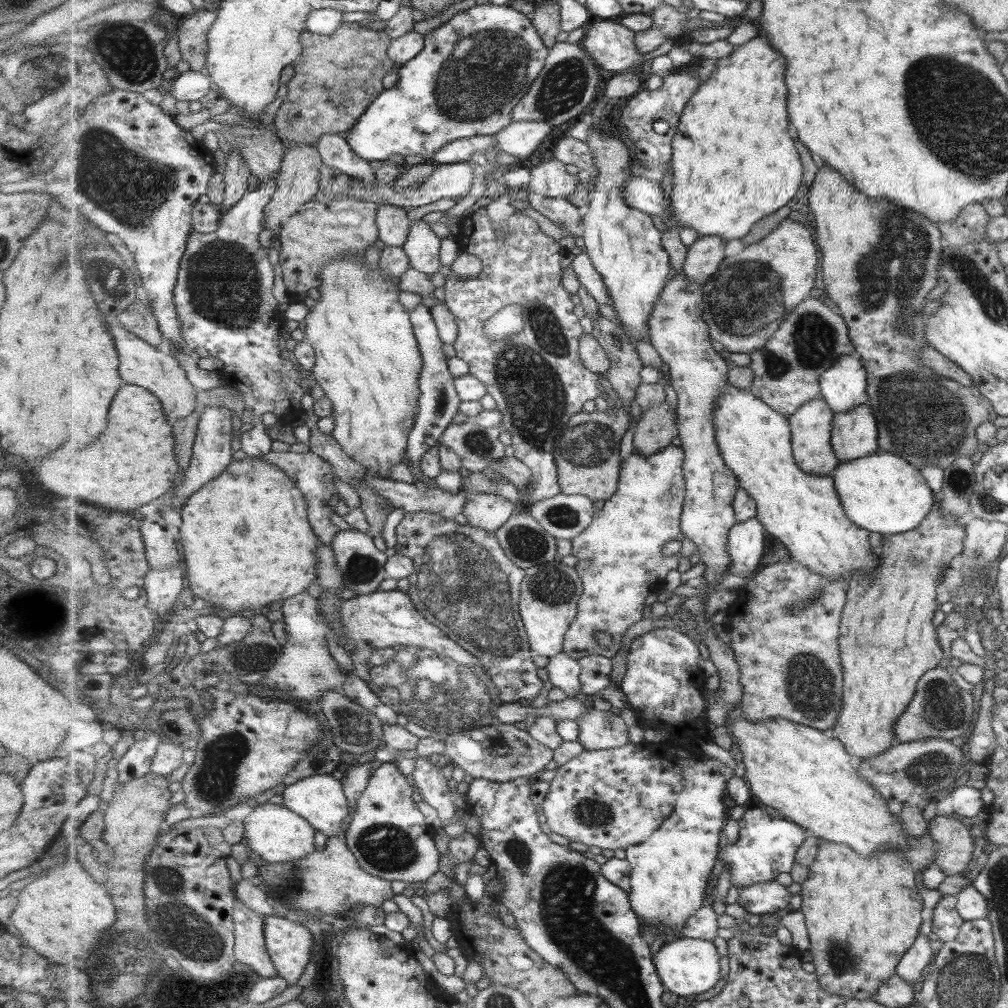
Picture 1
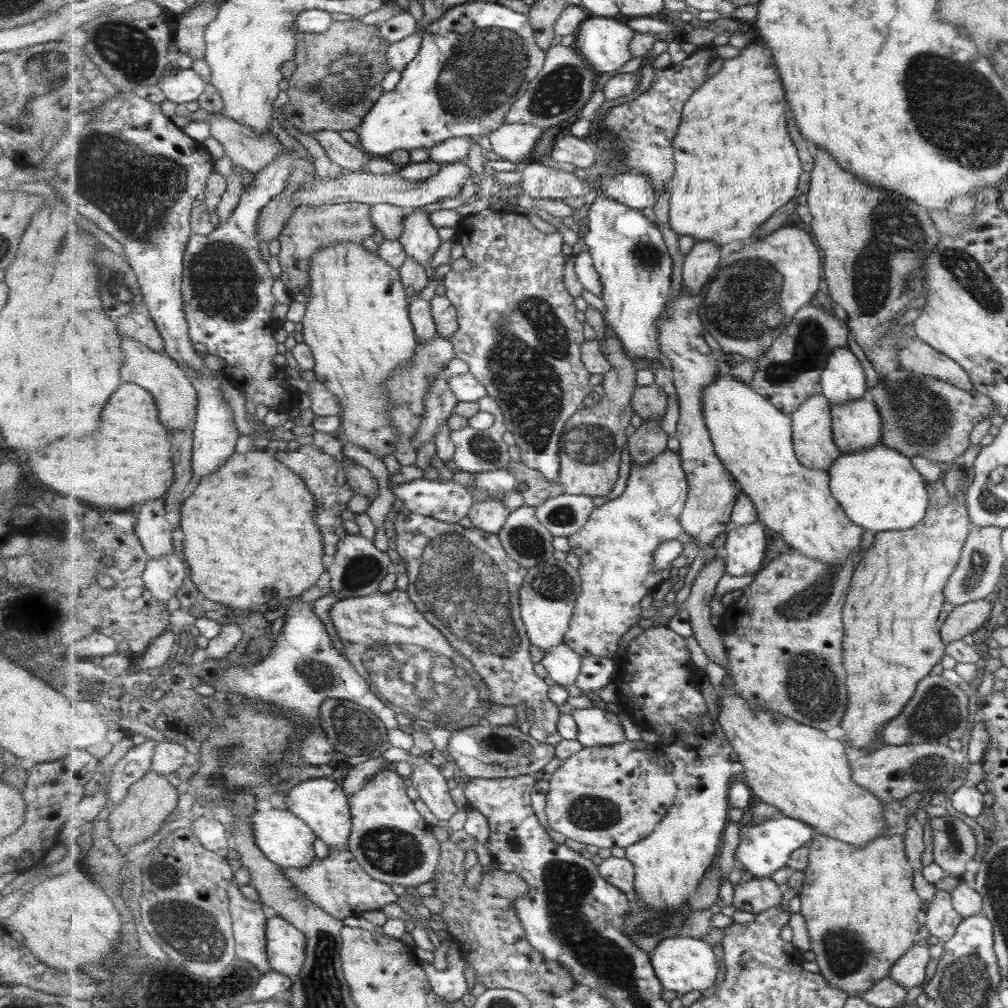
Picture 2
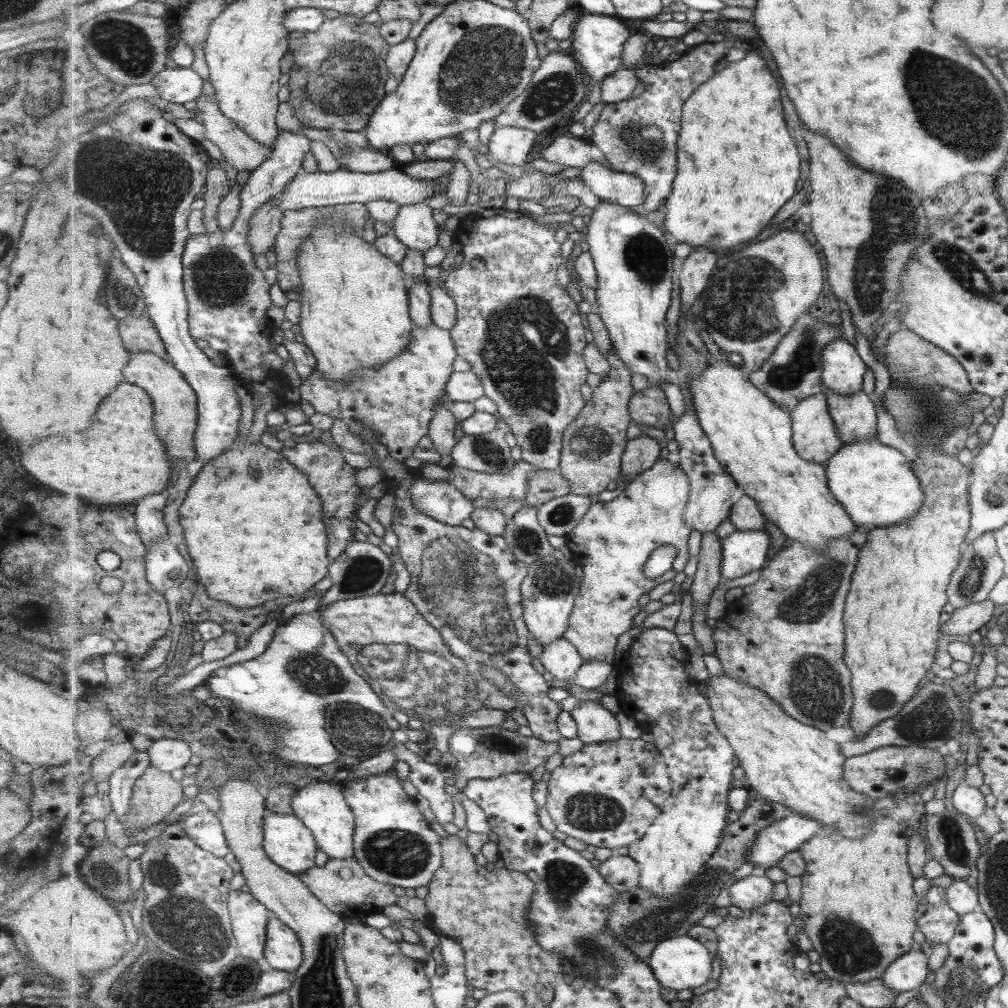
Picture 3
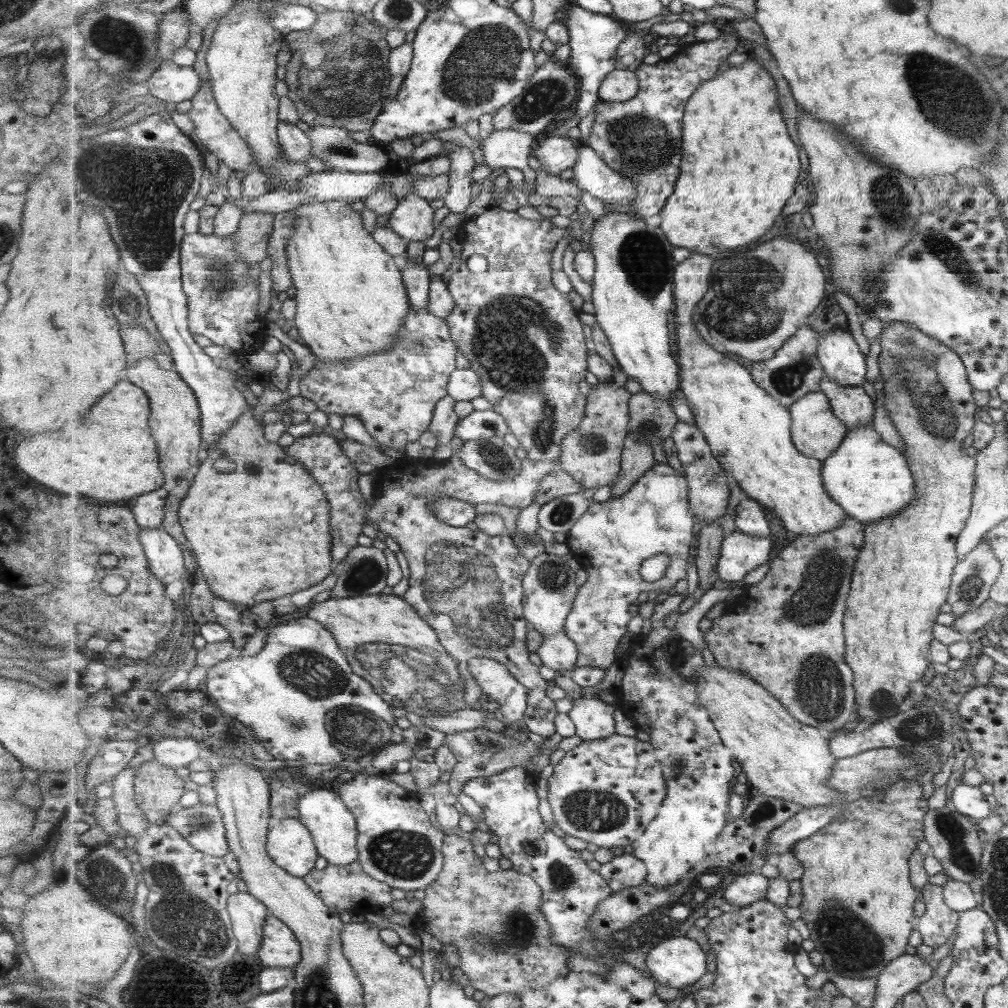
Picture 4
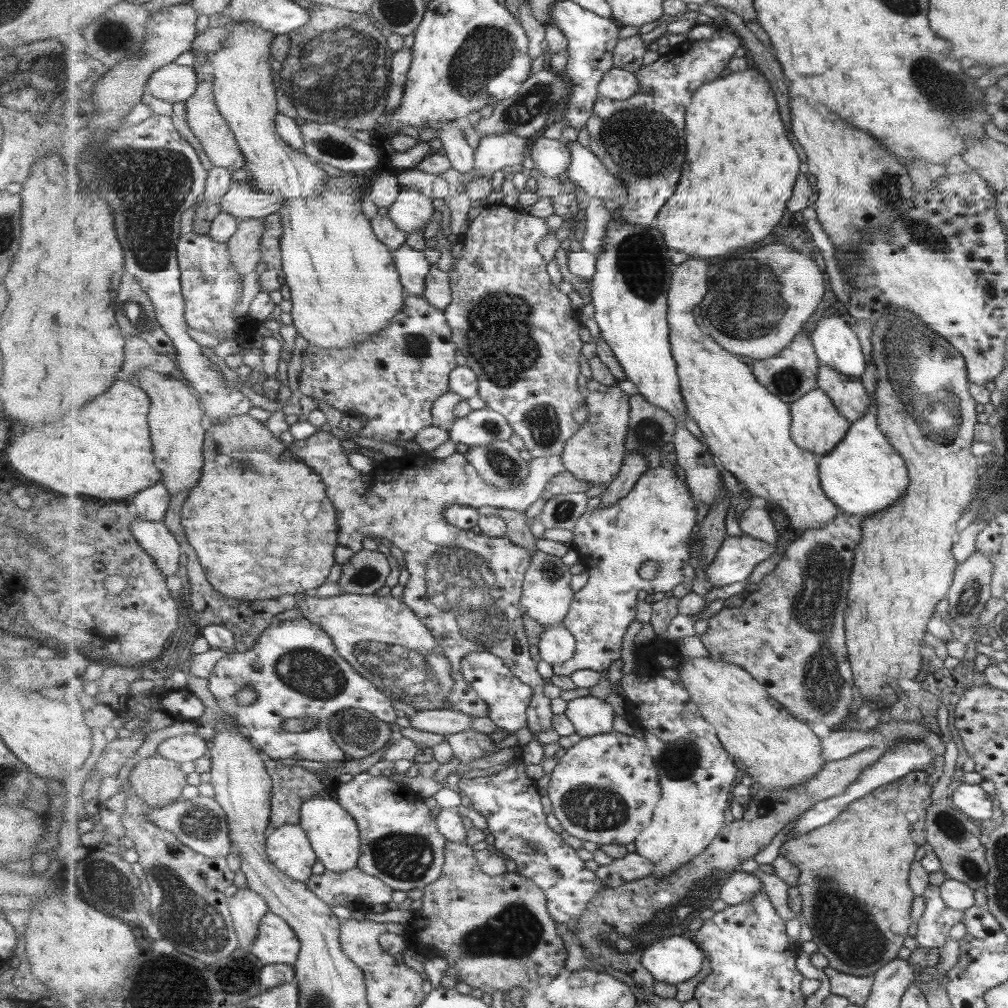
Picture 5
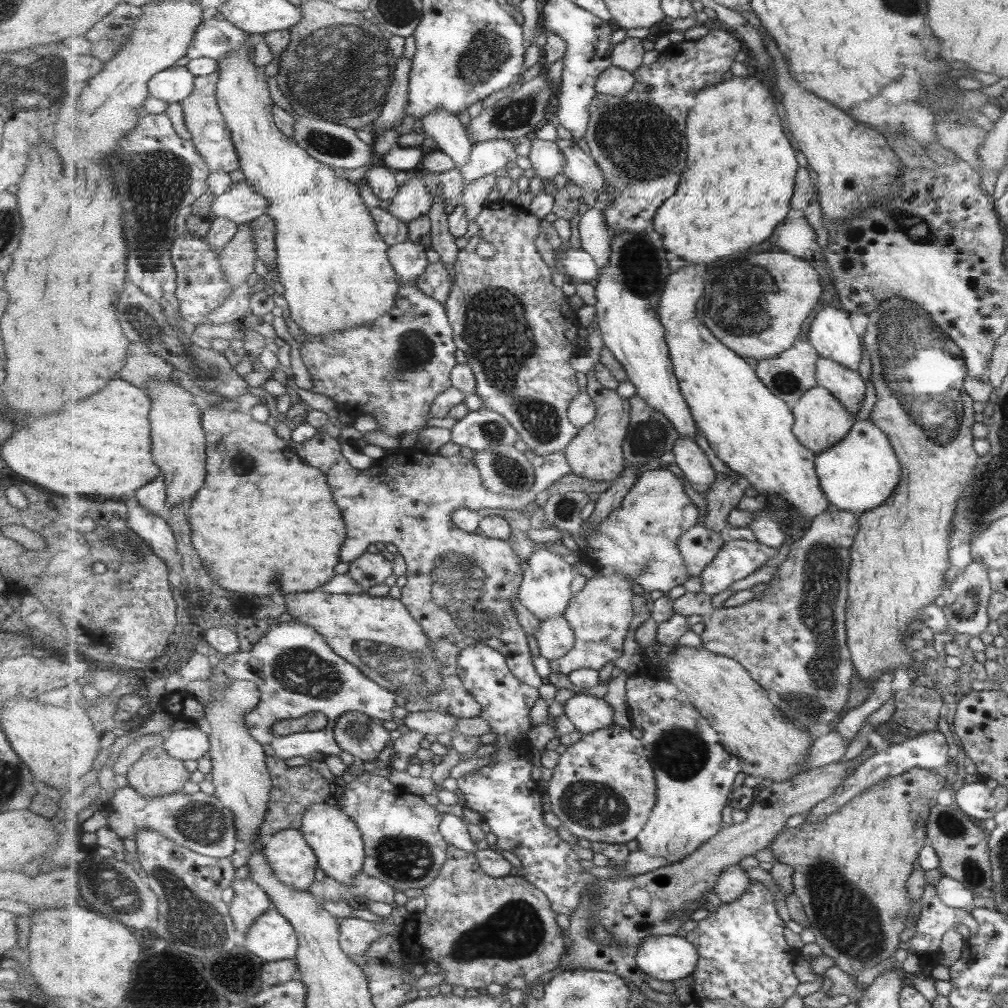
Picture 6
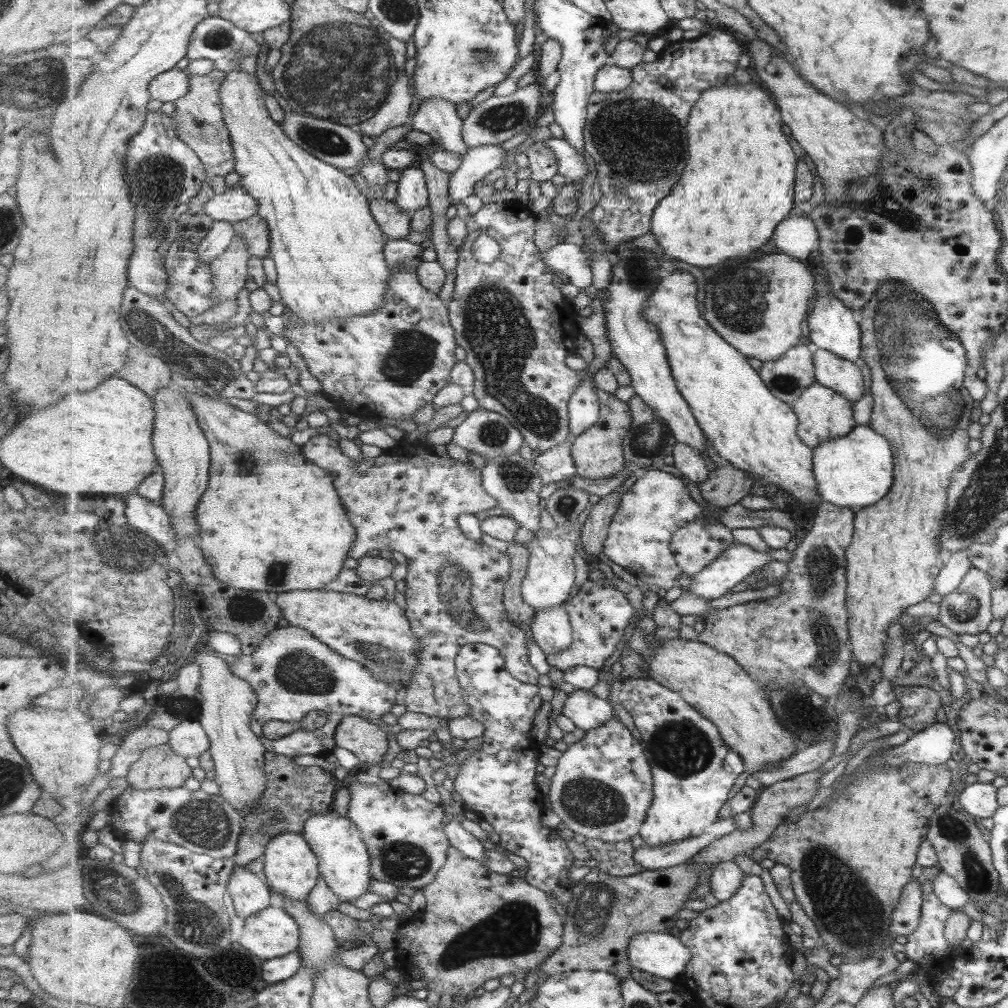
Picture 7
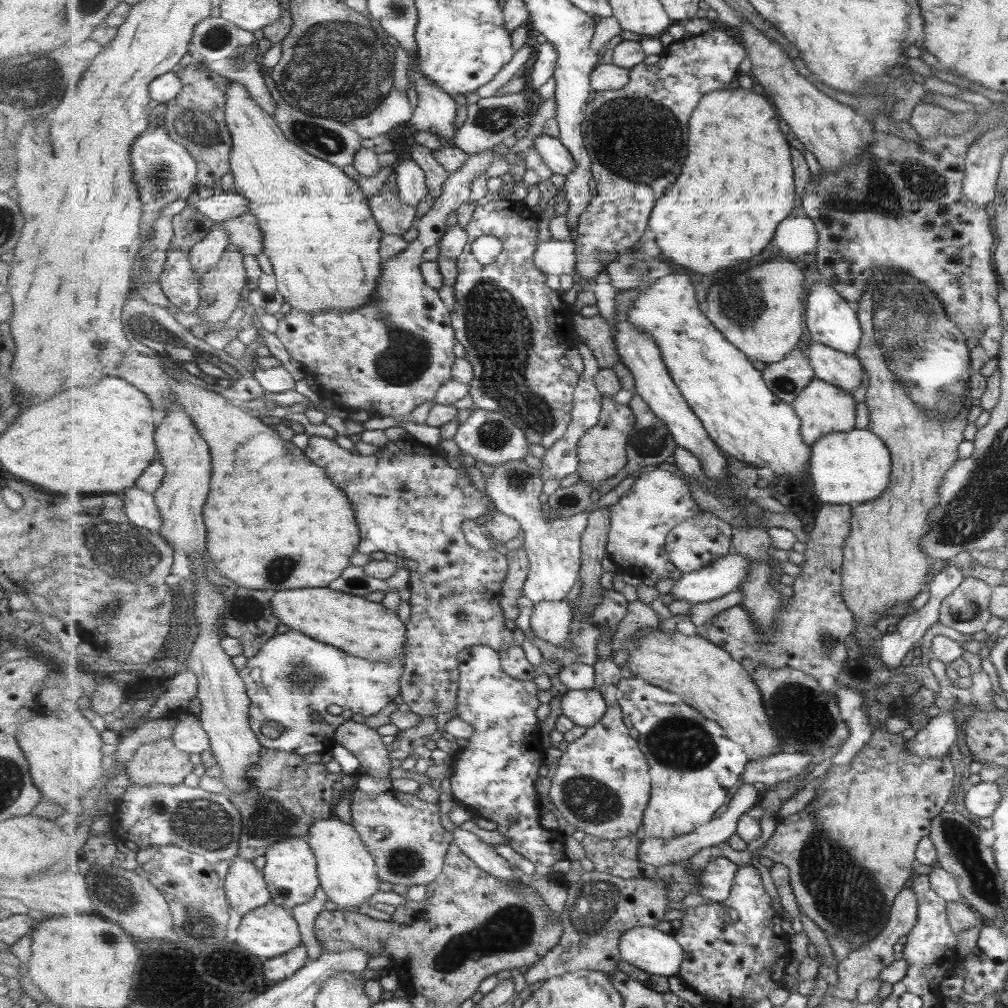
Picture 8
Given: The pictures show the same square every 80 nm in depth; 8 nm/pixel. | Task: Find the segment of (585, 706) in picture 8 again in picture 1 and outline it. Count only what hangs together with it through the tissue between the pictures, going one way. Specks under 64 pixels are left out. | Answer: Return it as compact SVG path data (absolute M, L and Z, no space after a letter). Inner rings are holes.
M593 707L577 722L581 727L579 741L586 750L611 750L630 743L629 726L613 712Z

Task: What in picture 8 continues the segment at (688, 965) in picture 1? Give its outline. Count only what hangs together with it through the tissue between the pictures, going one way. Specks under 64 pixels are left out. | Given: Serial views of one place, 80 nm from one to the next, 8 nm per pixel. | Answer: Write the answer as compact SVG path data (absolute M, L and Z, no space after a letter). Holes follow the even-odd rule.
M636 926L624 932L620 942L622 960L651 974L678 977L686 950L673 932Z

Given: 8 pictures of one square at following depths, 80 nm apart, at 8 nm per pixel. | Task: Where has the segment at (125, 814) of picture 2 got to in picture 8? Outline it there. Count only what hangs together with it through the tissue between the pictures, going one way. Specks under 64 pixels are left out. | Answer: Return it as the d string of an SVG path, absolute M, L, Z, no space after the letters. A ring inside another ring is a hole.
M165 738L142 746L128 762L131 783L149 786L154 783L177 786L186 781L194 765L189 753L179 750L173 738Z

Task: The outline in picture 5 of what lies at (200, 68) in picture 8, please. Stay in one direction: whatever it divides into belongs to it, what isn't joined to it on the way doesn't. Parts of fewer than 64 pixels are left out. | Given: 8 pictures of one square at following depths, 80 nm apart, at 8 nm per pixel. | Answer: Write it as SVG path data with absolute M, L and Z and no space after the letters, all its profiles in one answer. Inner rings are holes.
M201 72L199 75L197 93L186 103L186 118L192 133L199 140L206 156L213 167L227 168L229 171L246 170L247 160L243 156L243 150L239 148L238 139L227 123L227 120L219 111L215 101L213 72Z

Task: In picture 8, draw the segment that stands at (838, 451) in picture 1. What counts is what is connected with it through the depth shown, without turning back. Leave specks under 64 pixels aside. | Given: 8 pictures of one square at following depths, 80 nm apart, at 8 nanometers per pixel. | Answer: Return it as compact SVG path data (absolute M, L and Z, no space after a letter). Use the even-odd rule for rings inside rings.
M811 341L807 351L817 377L851 393L861 386L864 369L857 355L816 341Z

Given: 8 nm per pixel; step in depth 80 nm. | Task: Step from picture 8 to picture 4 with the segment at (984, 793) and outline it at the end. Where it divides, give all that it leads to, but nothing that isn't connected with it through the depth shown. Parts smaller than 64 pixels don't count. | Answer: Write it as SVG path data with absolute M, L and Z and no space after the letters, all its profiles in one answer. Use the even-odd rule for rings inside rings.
M961 782L951 794L951 804L954 809L968 819L981 820L989 814L989 804L985 802L985 796L979 792L979 788Z

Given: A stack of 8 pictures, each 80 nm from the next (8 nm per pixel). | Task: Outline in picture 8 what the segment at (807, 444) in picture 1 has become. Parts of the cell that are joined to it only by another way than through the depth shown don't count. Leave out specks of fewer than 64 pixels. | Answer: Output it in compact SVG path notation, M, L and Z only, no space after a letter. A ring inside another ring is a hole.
M816 377L813 382L792 403L797 414L802 419L802 435L804 441L813 446L824 436L835 432L851 432L856 428L858 409L851 392L843 390L823 379Z

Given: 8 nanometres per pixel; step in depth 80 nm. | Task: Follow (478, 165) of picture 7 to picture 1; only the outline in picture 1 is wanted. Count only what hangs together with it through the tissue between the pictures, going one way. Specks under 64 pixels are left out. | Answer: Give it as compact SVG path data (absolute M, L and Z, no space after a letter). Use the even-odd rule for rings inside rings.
M513 122L495 135L496 150L525 162L553 132L549 122Z

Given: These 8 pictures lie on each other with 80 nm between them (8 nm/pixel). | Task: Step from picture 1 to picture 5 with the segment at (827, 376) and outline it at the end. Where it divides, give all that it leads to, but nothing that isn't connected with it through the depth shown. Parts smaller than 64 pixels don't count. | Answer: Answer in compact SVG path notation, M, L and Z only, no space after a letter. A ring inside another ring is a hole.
M831 315L817 322L811 338L820 363L845 376L862 377L867 371L867 358L856 331L843 318Z

